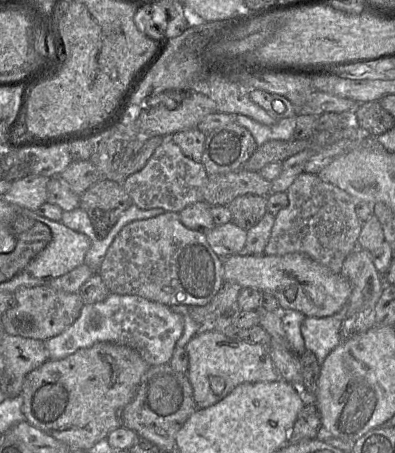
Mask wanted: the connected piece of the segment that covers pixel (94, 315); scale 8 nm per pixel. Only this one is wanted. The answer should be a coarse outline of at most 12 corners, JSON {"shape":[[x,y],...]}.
{"shape":[[137,295],[84,304],[44,342],[63,359],[98,342],[170,362],[183,317]]}

